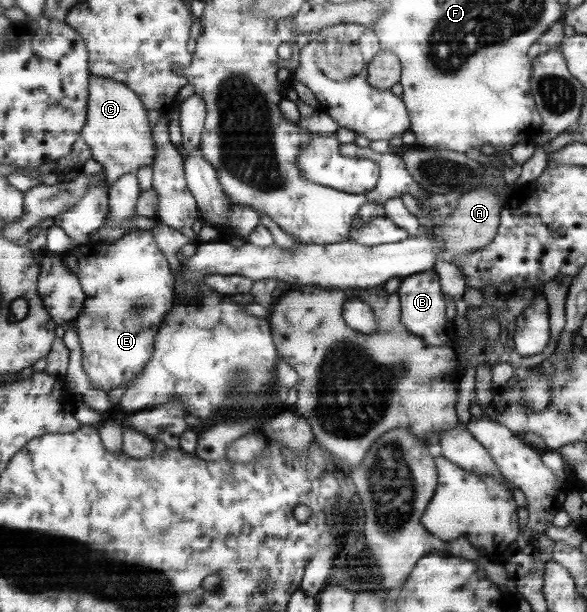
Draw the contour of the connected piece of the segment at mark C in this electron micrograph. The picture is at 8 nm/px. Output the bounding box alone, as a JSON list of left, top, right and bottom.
[82,75,155,186]

